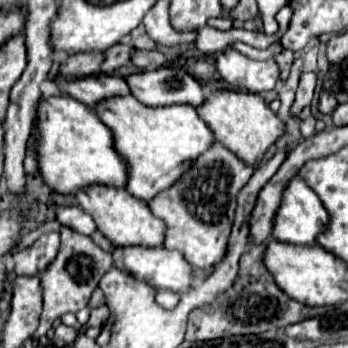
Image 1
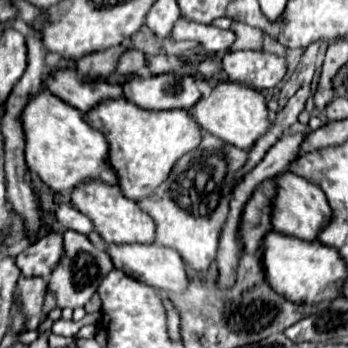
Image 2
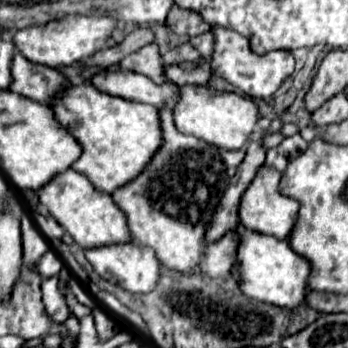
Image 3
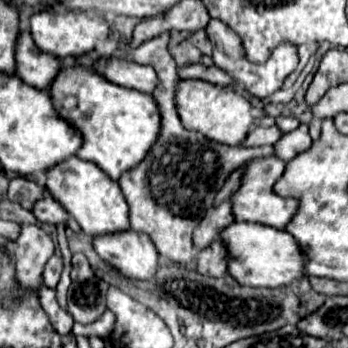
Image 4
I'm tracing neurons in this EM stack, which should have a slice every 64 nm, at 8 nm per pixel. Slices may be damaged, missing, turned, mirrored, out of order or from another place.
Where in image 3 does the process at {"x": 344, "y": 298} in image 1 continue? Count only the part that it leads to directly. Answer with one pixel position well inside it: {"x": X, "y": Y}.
{"x": 266, "y": 270}

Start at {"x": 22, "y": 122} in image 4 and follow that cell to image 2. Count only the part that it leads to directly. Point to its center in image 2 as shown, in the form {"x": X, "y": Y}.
{"x": 62, "y": 149}

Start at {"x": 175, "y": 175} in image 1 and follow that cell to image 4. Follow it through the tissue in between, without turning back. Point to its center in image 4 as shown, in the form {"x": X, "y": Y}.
{"x": 122, "y": 125}

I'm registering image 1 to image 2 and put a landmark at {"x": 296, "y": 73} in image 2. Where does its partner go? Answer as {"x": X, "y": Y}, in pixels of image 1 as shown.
{"x": 296, "y": 74}

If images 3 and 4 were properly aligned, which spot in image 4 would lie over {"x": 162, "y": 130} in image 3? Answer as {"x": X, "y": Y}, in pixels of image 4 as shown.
{"x": 171, "y": 124}

